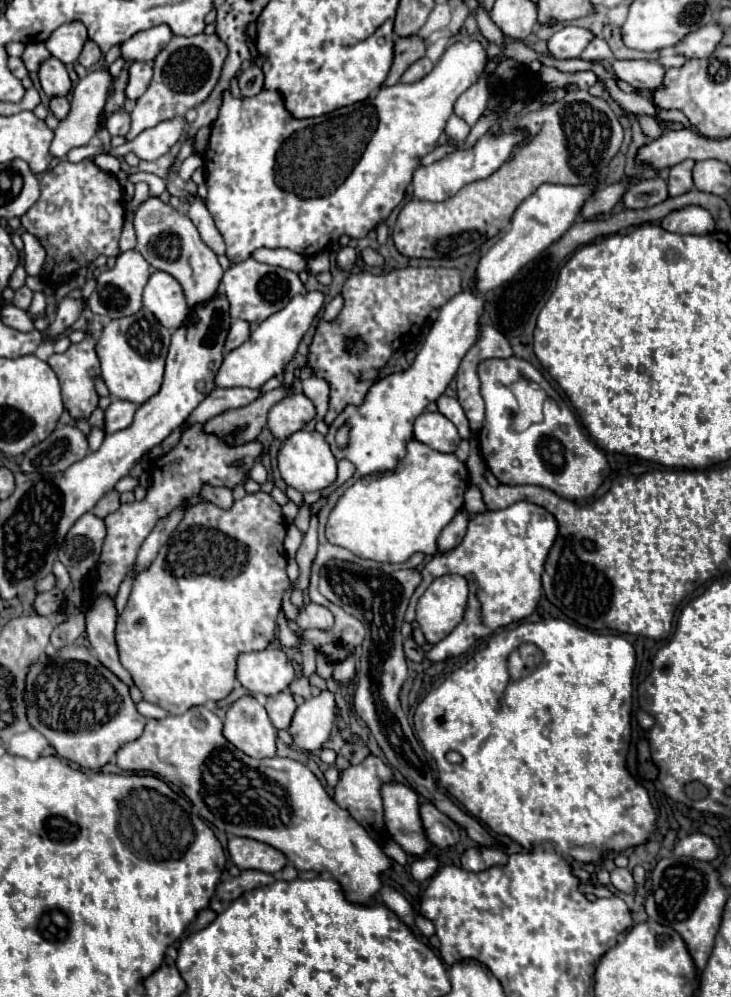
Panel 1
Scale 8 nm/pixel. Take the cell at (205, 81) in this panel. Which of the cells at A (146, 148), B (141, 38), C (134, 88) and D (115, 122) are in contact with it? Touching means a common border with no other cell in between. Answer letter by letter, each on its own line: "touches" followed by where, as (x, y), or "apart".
A: touches (156, 124)
B: touches (162, 49)
C: touches (150, 81)
D: touches (130, 125)

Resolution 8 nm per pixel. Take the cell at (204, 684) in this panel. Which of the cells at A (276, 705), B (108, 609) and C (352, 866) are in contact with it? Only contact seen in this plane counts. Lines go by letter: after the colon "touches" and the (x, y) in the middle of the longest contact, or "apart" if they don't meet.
A: apart
B: touches (118, 654)
C: touches (187, 709)

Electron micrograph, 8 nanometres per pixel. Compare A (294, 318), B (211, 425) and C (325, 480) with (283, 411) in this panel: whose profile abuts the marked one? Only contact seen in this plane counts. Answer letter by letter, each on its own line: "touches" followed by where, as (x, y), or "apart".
A: apart
B: touches (272, 406)
C: touches (292, 432)

